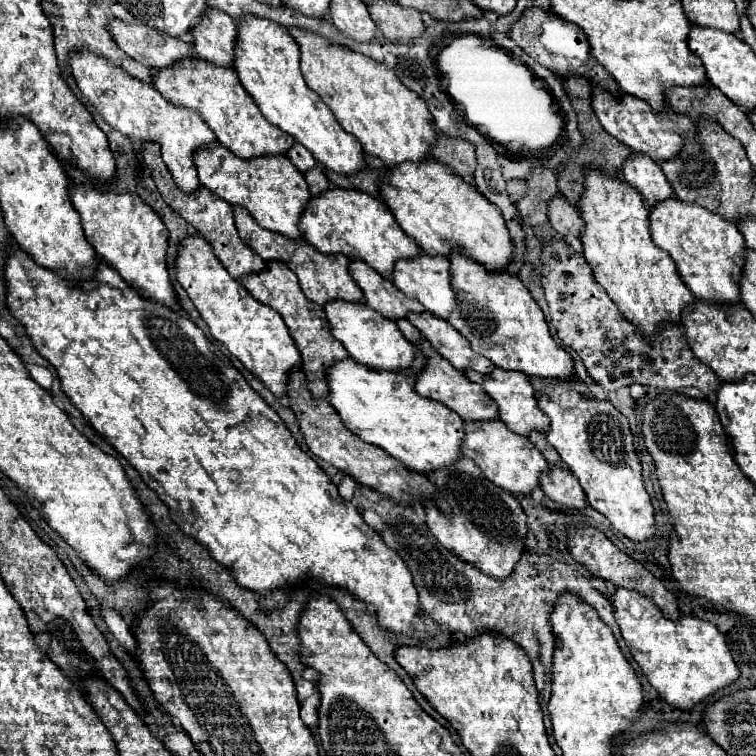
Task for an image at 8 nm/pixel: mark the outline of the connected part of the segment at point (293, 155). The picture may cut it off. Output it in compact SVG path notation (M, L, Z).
M296 144L294 148L290 148L288 158L290 158L290 162L292 162L292 164L302 172L302 174L316 166L316 160L312 158L312 154L310 154L302 144Z

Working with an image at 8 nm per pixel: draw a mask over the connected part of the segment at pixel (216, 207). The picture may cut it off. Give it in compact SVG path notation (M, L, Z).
M142 144L142 156L144 156L144 162L152 168L152 178L156 182L156 188L158 192L162 194L162 198L166 200L166 204L178 212L212 248L214 248L214 254L216 258L224 264L224 268L230 272L232 278L240 280L242 276L248 276L248 274L258 274L258 272L264 272L266 270L266 262L252 250L248 248L240 236L238 236L238 230L236 230L236 222L234 222L234 208L230 204L226 204L224 200L218 200L218 196L214 196L208 188L202 188L202 192L198 192L198 196L186 196L184 192L180 192L160 156L160 148L158 144Z

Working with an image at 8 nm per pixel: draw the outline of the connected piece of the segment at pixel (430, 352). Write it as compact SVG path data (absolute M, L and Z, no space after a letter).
M426 340L420 342L420 348L422 352L426 354L428 358L428 364L424 368L424 372L418 374L416 378L416 392L420 396L426 396L430 400L436 400L444 406L448 406L450 410L458 412L464 420L498 420L498 406L494 404L494 400L482 390L480 384L476 382L470 382L466 378L466 374L462 374L460 370L456 370L448 360L444 360L438 352L434 352L434 348L430 348L430 344Z

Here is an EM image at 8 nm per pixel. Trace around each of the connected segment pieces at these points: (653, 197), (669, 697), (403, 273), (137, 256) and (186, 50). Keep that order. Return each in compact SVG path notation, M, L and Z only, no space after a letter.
M630 154L628 164L622 166L622 180L636 188L650 208L674 196L674 190L666 180L660 164L654 164L654 160L646 160L646 156Z
M616 588L612 606L632 658L648 678L650 686L656 688L660 698L664 698L670 706L692 710L696 704L708 700L740 678L730 648L714 624L686 614L672 622L662 616L650 598L626 588Z
M420 254L418 260L398 260L394 266L394 284L398 290L402 290L408 298L418 300L428 312L432 312L436 318L448 320L448 316L460 306L458 294L452 290L452 272L450 272L450 260L442 256L426 256Z
M72 186L70 198L82 218L86 240L94 246L96 254L144 298L156 300L158 304L166 304L168 308L176 310L178 298L170 282L166 258L168 232L160 216L148 204L142 204L142 200L138 200L134 194L112 194L98 192L90 186Z
M112 20L108 26L112 38L118 46L136 62L150 70L164 70L180 60L196 60L194 44L172 38L166 32L150 28L142 22L122 22Z

